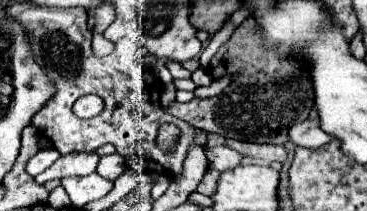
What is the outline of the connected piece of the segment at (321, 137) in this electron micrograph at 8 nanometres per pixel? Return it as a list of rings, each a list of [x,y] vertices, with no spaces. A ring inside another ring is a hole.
[[[305,120],[295,124],[289,130],[289,142],[293,142],[295,146],[301,148],[319,148],[327,142],[331,142],[331,136],[327,136],[321,128],[319,128],[319,120]]]

